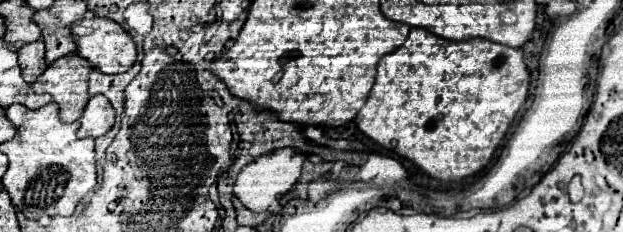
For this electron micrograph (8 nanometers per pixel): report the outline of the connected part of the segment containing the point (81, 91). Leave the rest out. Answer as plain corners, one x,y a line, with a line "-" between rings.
68,54
62,56
58,62
52,62
32,84
32,90
36,94
50,94
52,100
60,106
60,118
64,122
74,122
80,118
90,100
90,72
92,66
88,60
82,60
78,54

